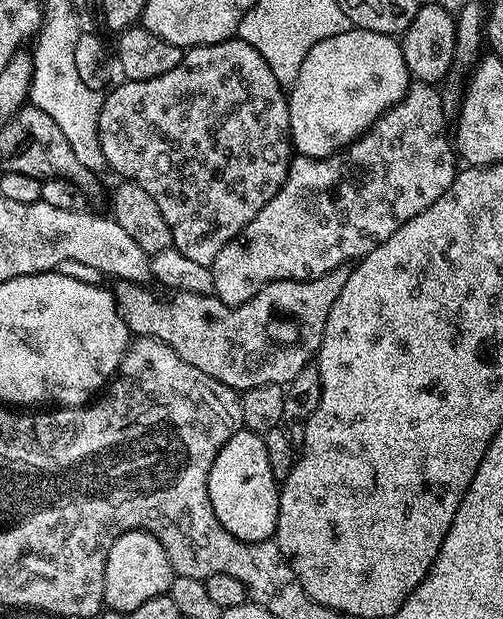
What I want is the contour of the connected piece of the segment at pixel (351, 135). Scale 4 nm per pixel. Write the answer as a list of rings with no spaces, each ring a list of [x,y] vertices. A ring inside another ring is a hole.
[[[351,28],[347,32],[339,32],[339,36],[327,36],[327,40],[319,40],[319,44],[311,47],[307,56],[303,56],[303,64],[299,64],[299,76],[295,76],[287,90],[292,149],[307,158],[326,158],[329,154],[344,150],[366,133],[375,119],[401,101],[410,85],[409,69],[403,60],[401,43],[396,37]]]

